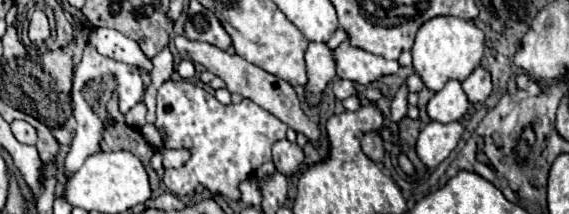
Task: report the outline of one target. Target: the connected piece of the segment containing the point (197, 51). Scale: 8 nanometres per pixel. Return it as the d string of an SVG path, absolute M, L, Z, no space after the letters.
M173 36L173 46L181 54L181 58L189 58L191 62L201 64L203 68L211 70L215 76L225 80L229 92L235 92L235 94L241 94L243 98L253 100L255 104L259 104L261 108L265 108L267 112L277 116L281 122L285 122L289 128L293 128L295 132L299 132L307 140L311 140L315 146L319 146L319 138L321 138L319 126L305 116L305 112L301 110L299 96L297 96L297 92L293 90L291 84L287 84L285 80L281 80L273 74L267 74L265 70L249 64L247 60L243 60L241 56L237 56L233 52L223 52L217 46L211 46L211 44L205 44L205 42L193 42L193 40L187 40L185 36Z

